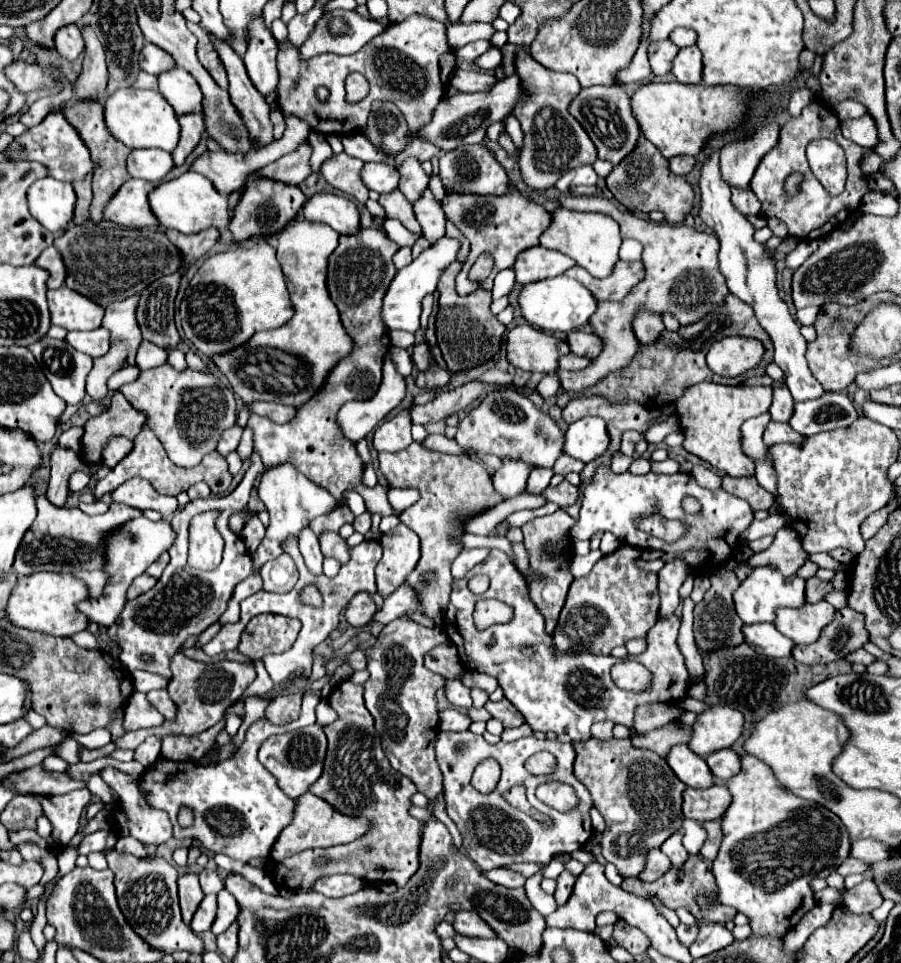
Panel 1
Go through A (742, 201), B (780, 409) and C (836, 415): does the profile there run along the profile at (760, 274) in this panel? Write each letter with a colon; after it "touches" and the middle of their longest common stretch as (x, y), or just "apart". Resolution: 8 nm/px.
A: touches (734, 205)
B: touches (790, 392)
C: touches (811, 398)

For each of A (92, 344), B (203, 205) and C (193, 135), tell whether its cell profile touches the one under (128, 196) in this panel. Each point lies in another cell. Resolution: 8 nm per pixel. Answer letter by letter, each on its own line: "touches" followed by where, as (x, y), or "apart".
A: apart
B: touches (150, 206)
C: apart

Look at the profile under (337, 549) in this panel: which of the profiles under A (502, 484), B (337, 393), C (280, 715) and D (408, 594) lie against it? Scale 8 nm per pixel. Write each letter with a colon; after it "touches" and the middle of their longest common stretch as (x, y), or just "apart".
A: apart
B: touches (328, 531)
C: apart
D: apart

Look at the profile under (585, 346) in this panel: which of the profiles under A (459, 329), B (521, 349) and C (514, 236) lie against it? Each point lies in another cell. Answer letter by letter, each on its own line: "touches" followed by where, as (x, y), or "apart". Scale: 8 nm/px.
A: apart
B: touches (568, 343)
C: apart

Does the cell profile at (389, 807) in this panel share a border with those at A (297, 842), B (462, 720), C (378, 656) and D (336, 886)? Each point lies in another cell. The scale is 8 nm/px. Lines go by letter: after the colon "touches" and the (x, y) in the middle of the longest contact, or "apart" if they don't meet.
A: touches (345, 812)
B: apart
C: touches (380, 743)
D: touches (358, 877)

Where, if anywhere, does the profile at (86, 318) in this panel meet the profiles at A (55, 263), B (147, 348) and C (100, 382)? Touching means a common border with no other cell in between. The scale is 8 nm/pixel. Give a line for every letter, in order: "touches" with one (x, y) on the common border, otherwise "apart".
A: touches (55, 288)
B: apart
C: touches (102, 317)

